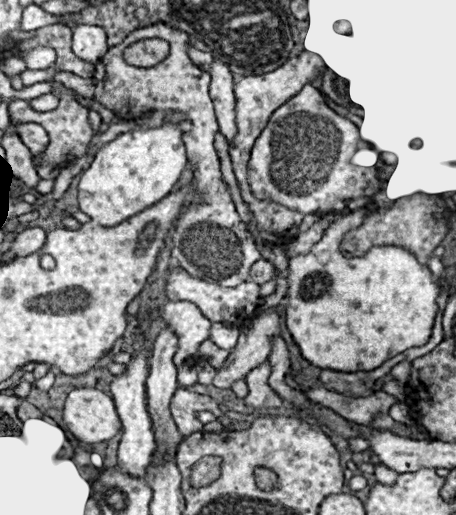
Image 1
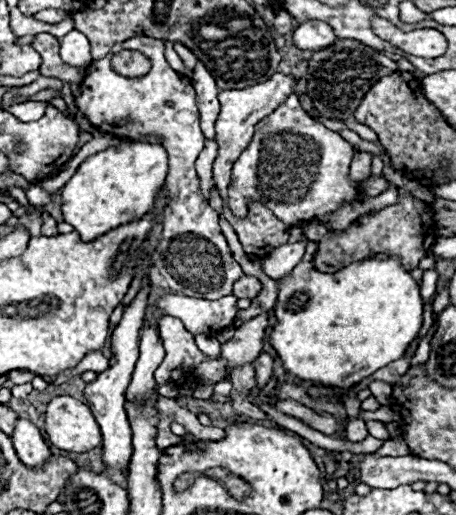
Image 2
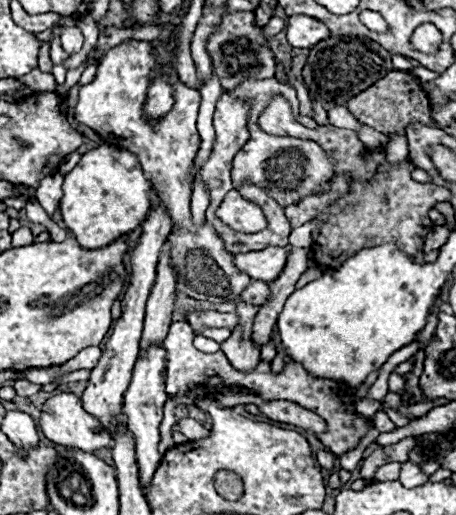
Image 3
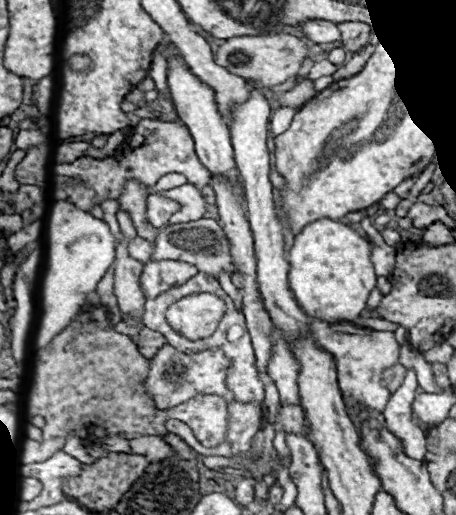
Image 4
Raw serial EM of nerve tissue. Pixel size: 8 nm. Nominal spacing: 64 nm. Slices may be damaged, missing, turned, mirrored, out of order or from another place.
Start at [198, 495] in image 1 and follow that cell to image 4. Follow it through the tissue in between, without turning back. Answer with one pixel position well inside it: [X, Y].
[101, 17]

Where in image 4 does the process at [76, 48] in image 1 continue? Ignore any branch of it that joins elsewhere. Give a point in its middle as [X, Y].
[432, 408]

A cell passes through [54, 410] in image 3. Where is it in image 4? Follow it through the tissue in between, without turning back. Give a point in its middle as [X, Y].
[268, 59]

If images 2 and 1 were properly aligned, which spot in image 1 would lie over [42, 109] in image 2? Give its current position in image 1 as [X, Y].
[56, 100]

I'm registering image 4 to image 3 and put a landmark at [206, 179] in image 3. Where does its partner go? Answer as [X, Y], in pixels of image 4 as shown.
[242, 332]

